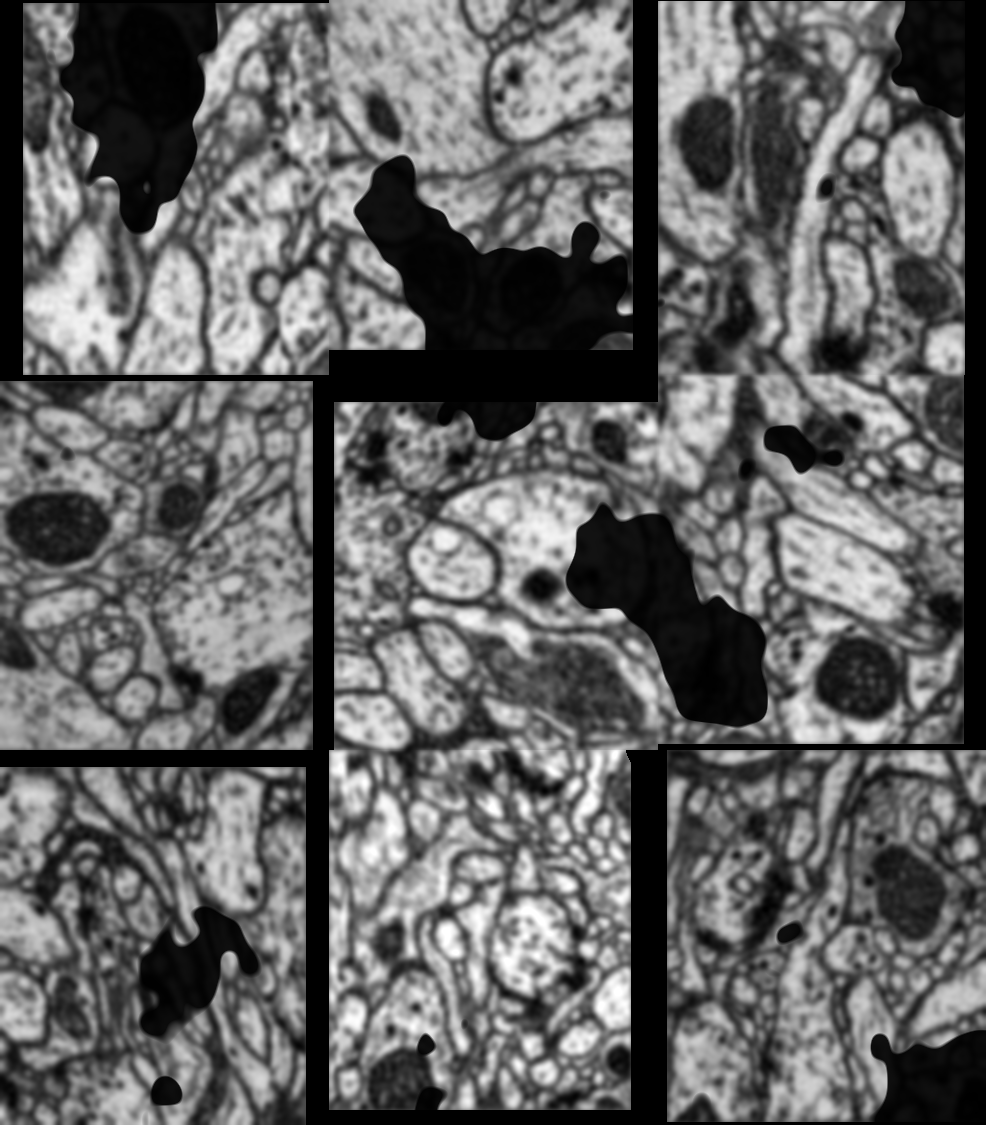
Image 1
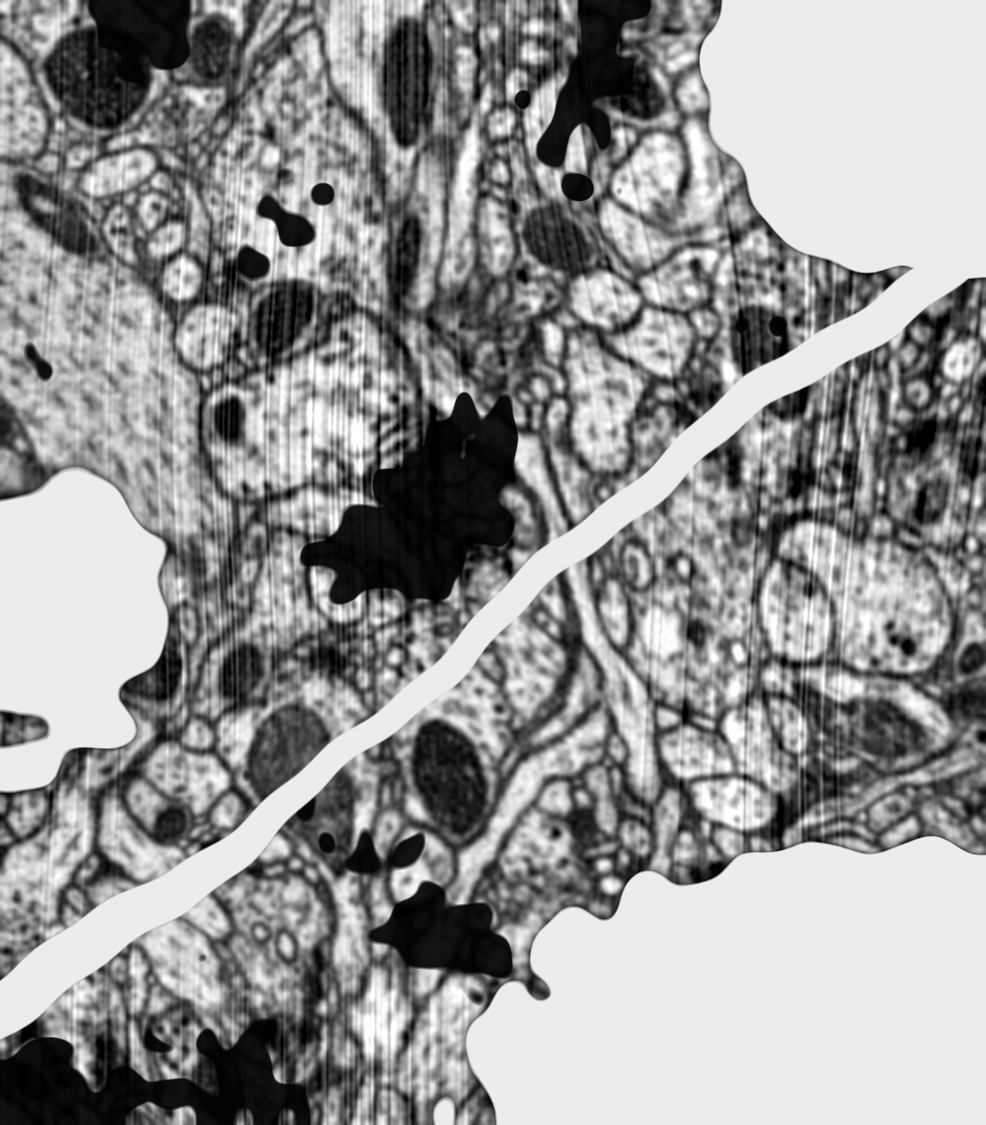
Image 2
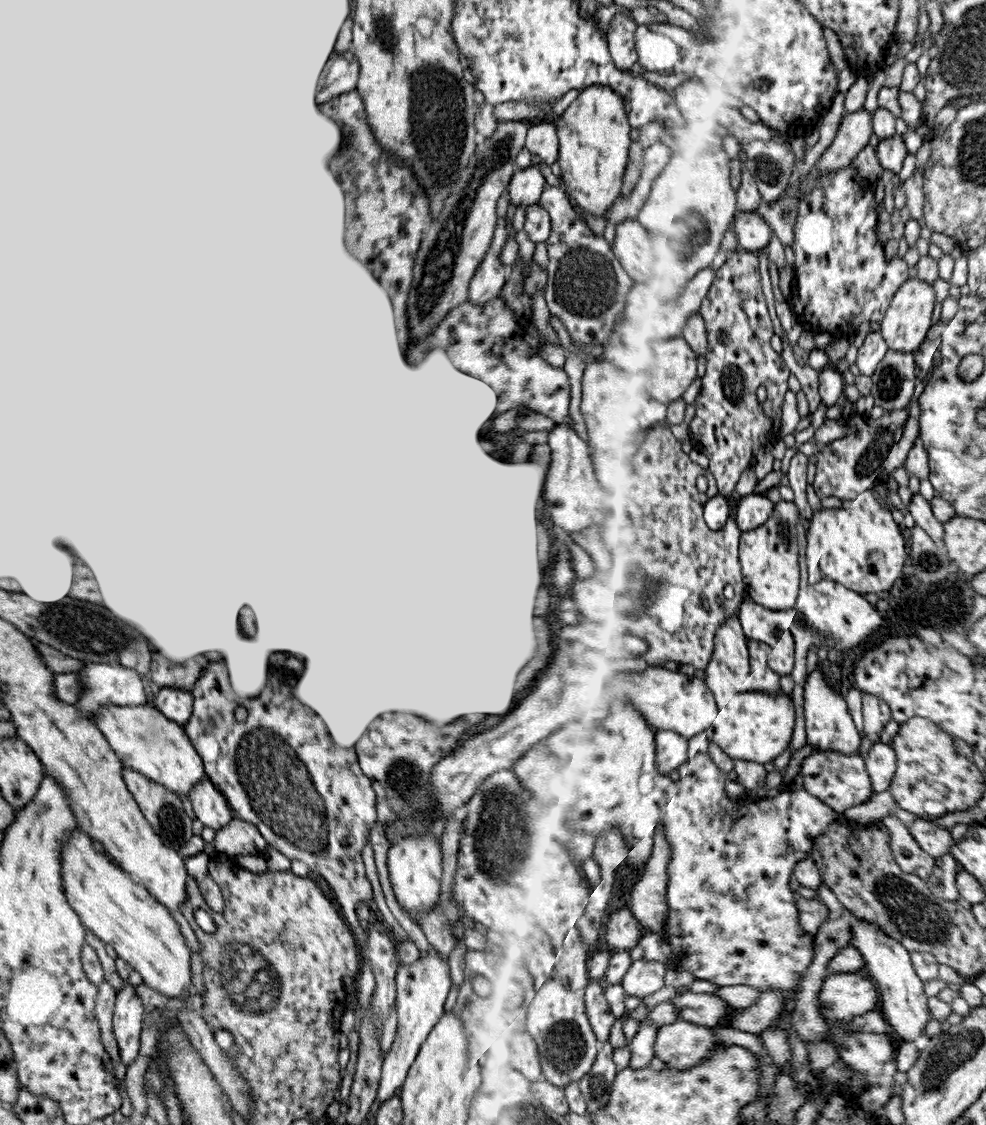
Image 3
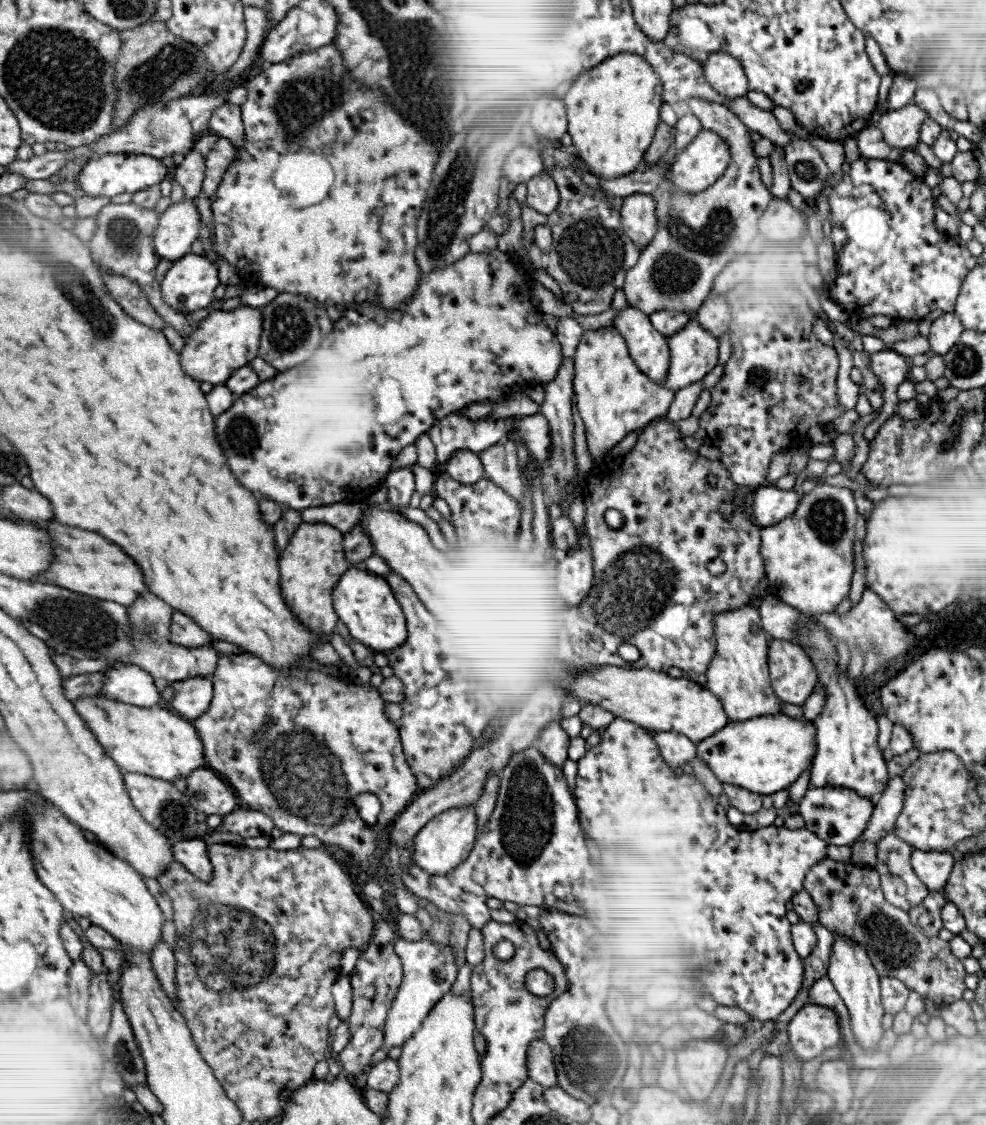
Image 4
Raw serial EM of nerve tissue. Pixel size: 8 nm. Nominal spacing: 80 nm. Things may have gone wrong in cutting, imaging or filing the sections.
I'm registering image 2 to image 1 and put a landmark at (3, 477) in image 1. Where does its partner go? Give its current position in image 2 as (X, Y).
(49, 17)

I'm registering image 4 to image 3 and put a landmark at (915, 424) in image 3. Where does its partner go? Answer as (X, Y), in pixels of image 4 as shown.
(981, 429)

